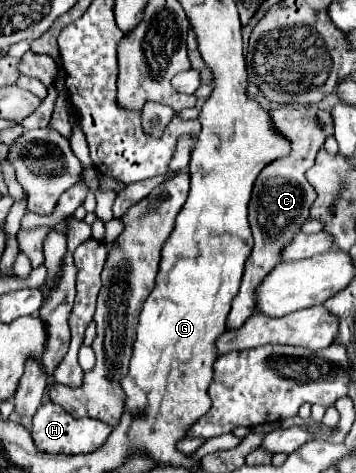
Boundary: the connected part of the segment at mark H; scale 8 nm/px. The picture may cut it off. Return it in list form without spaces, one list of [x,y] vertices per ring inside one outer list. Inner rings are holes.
[[[55,403],[41,405],[33,417],[33,427],[31,427],[33,441],[37,443],[37,447],[41,447],[41,451],[67,453],[67,455],[95,451],[97,447],[101,447],[101,443],[105,443],[105,439],[111,435],[111,431],[113,431],[111,425],[107,425],[99,419],[91,419],[91,417],[75,419],[61,405],[55,405]]]

